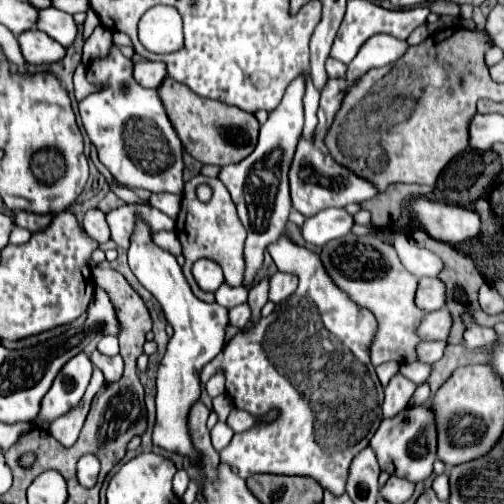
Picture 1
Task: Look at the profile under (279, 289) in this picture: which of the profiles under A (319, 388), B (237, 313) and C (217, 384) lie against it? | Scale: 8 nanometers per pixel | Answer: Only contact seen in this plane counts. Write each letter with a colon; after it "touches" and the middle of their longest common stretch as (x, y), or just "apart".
A: touches (295, 288)
B: apart
C: apart

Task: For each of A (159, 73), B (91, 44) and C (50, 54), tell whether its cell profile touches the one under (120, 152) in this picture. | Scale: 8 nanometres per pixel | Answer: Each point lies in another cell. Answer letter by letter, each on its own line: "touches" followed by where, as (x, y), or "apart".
A: touches (137, 80)
B: touches (102, 57)
C: apart

